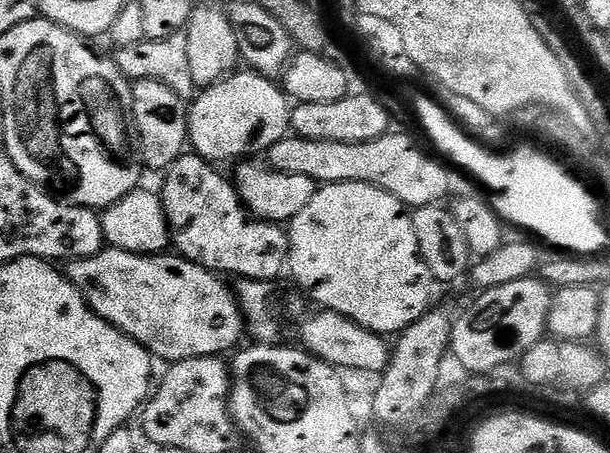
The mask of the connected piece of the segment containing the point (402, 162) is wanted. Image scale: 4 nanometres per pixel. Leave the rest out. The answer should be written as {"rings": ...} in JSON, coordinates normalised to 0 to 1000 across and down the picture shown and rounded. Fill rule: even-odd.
{"rings":[[[638,289],[600,316],[541,316],[497,311],[469,298],[438,333],[436,355],[444,371],[469,386],[502,386],[525,408],[548,404],[607,404],[646,430],[666,457],[711,453],[726,446],[741,400],[734,382],[708,347],[700,347],[662,294]]]}

